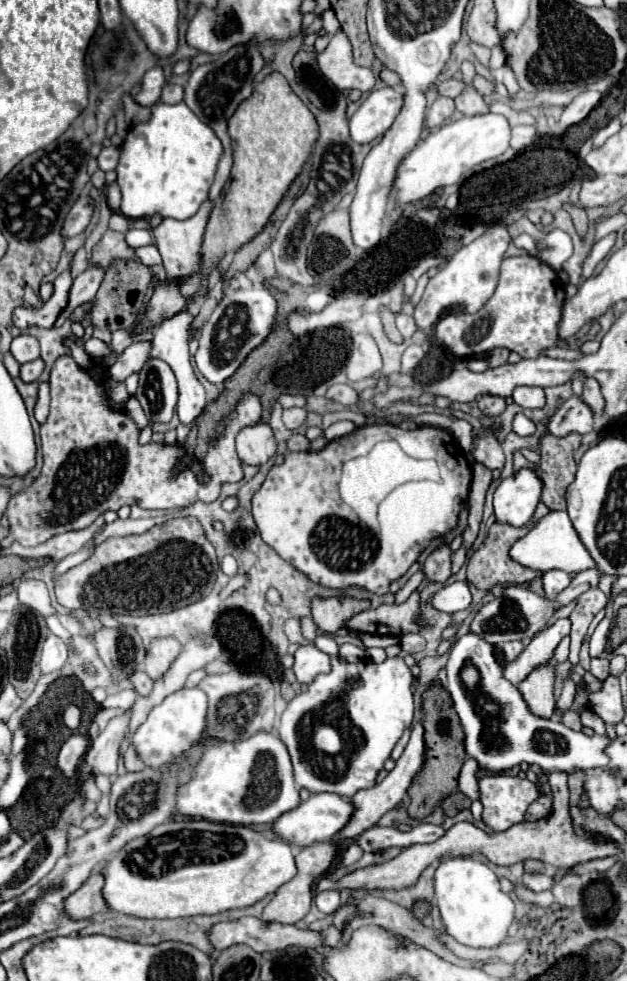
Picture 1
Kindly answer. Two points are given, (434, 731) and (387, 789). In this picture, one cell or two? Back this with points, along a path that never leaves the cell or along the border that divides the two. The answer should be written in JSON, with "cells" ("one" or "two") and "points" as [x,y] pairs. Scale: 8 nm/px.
{"cells":"two","points":[[403,805],[415,775],[423,768],[425,744],[423,739],[424,729],[421,722]]}

